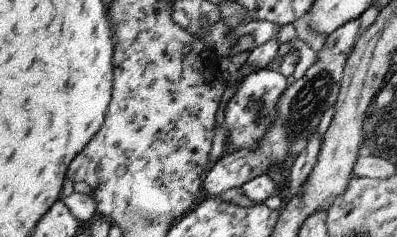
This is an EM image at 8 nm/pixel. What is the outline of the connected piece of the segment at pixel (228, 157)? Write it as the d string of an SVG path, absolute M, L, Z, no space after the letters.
M359 18L349 21L337 32L326 37L324 47L317 52L318 60L303 77L295 80L278 101L275 123L255 149L237 149L234 153L223 154L211 167L202 181L205 197L217 197L228 189L241 189L249 180L268 175L273 167L288 166L297 159L309 143L309 137L317 133L323 114L336 104L342 84L342 72L347 58L359 37Z

